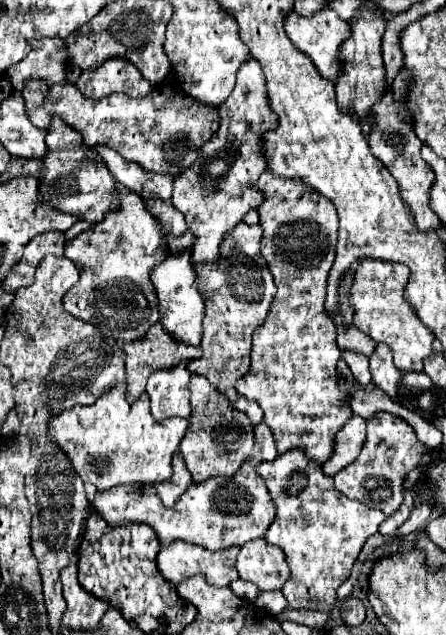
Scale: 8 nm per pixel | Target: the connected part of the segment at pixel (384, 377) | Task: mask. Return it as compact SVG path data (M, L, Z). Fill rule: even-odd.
M379 343L375 347L375 353L369 359L371 363L371 375L373 383L383 389L391 399L397 399L397 385L401 381L401 371L393 365L393 355L385 347L385 343Z

